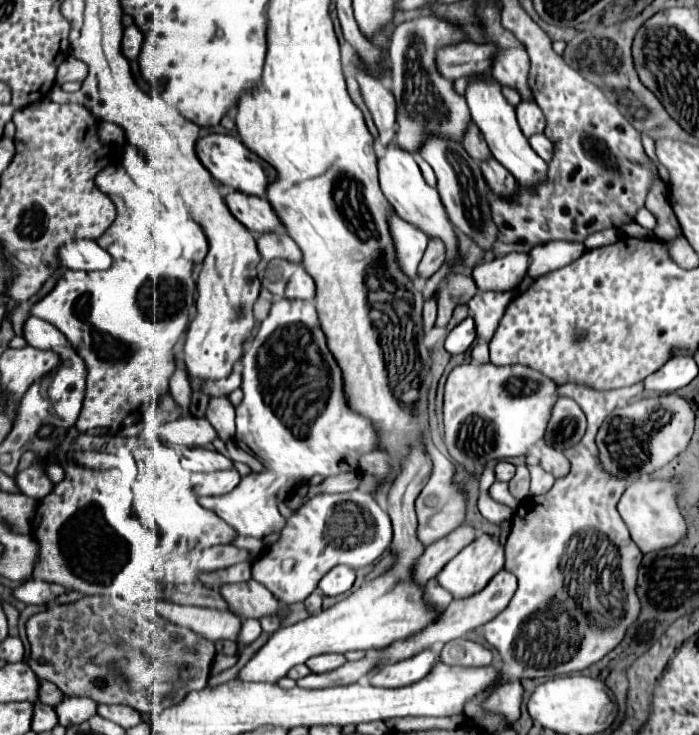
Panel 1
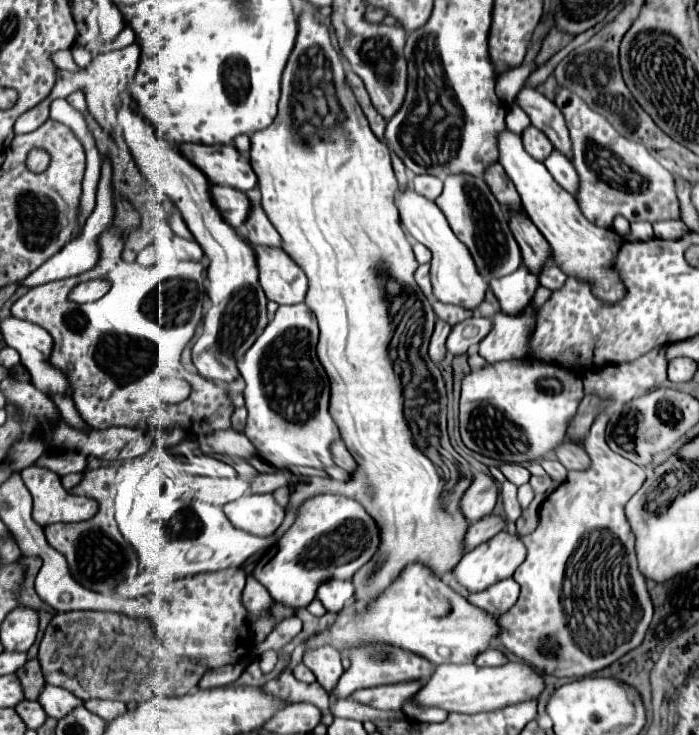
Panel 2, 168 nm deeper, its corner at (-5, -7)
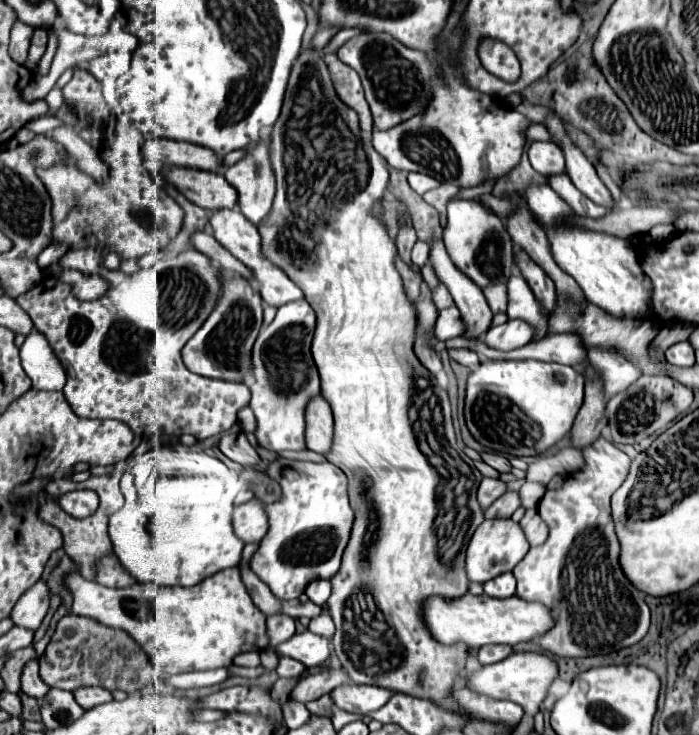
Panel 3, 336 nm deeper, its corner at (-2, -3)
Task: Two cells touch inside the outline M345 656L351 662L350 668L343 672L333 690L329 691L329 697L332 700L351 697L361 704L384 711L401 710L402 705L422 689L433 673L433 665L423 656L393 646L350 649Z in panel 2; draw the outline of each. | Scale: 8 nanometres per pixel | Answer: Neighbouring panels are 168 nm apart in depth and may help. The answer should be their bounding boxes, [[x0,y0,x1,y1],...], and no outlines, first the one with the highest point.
[[329,645,433,699],[351,679,425,711]]

